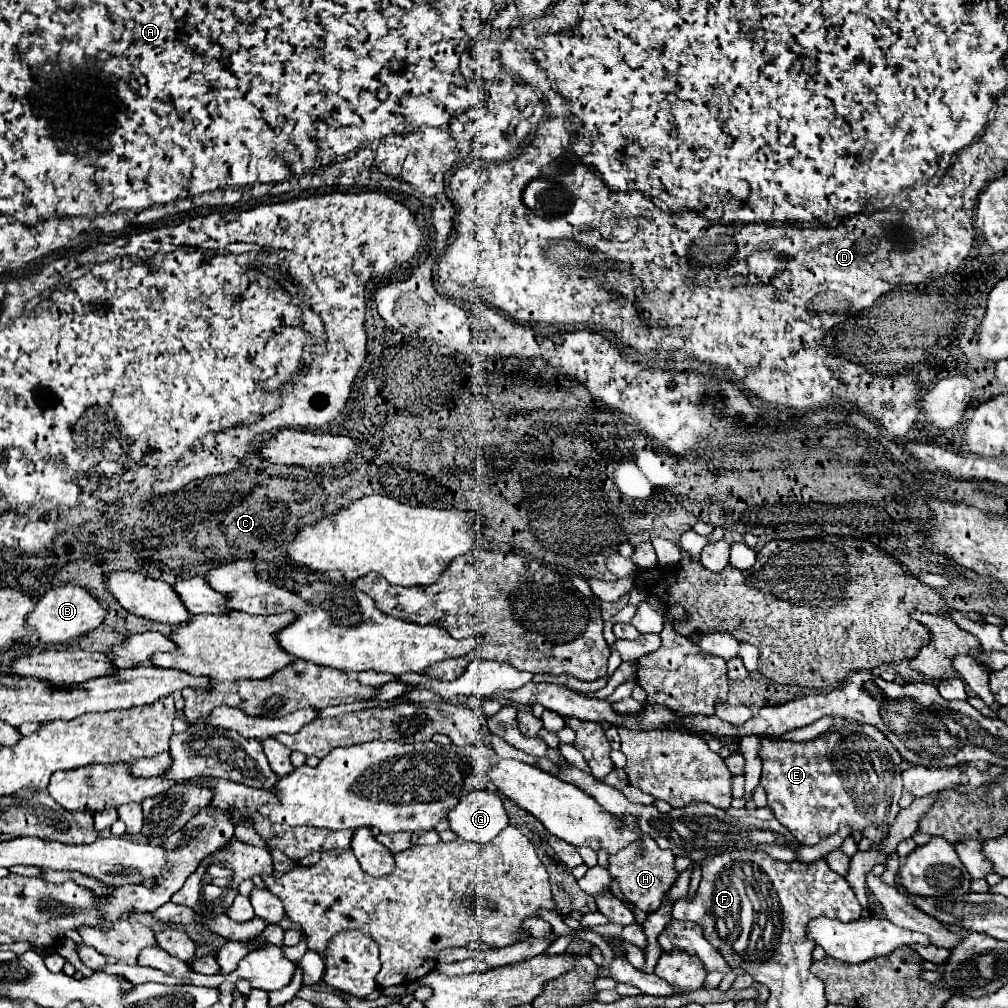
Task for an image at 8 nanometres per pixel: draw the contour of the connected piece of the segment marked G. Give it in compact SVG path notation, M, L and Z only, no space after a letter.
M479 790L467 794L447 816L449 828L463 840L489 842L507 824L509 816L505 806L493 790Z

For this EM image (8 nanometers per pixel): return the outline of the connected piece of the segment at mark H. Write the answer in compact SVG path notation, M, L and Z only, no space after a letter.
M617 816L617 822L621 826L627 826L629 830L635 830L639 834L639 842L631 842L631 846L625 846L623 850L609 856L609 874L617 880L623 896L633 902L637 908L645 910L647 914L655 912L661 906L661 900L665 892L677 882L679 872L675 870L675 856L669 850L663 850L657 846L657 842L639 830L635 818L631 816Z

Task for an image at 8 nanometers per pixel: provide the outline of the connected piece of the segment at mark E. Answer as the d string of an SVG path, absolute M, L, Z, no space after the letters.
M849 724L809 742L761 738L759 758L763 760L761 786L767 792L767 806L801 844L813 846L835 834L839 822L848 822L851 832L861 832L877 850L887 836L881 829L889 826L875 822L892 823L901 810L897 802L903 788L903 758L873 726Z

